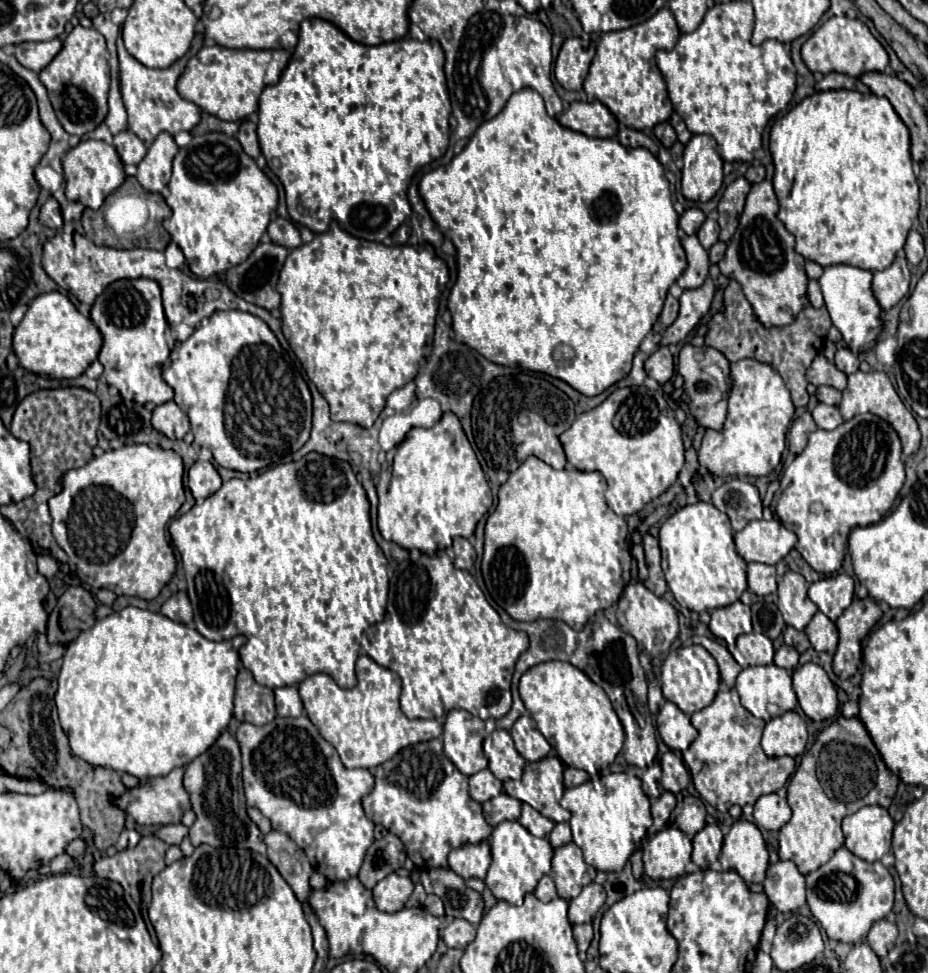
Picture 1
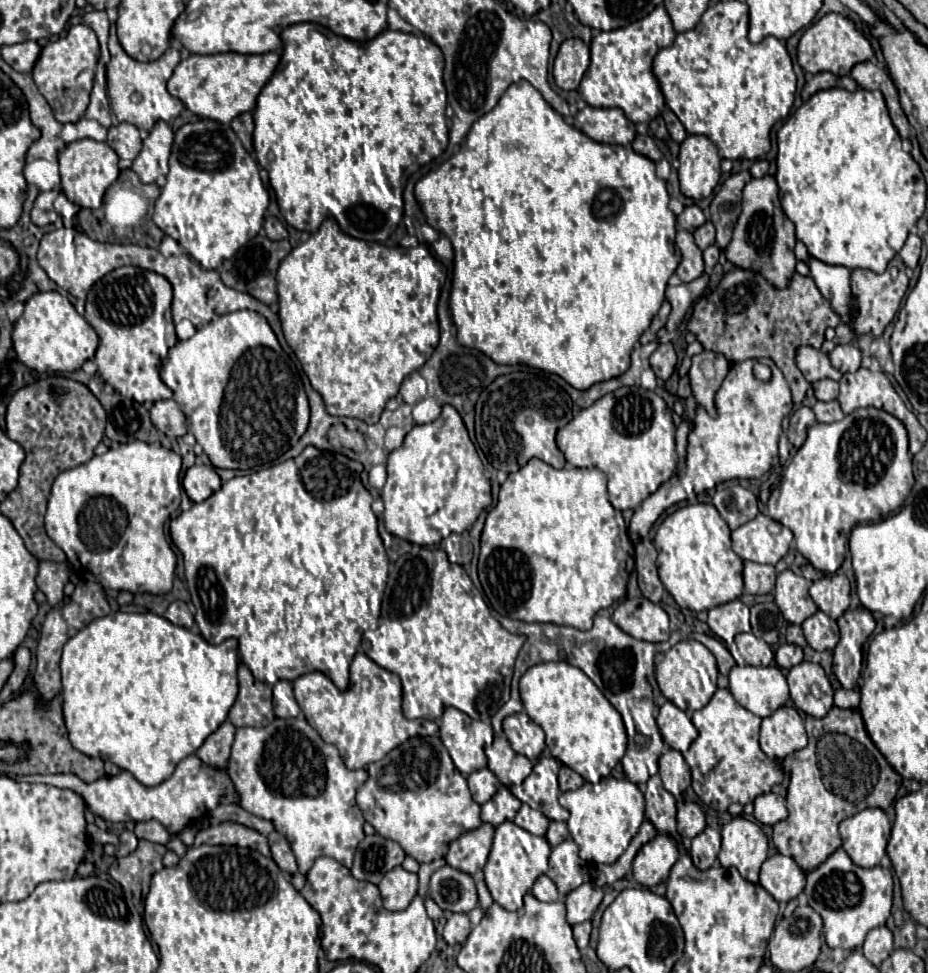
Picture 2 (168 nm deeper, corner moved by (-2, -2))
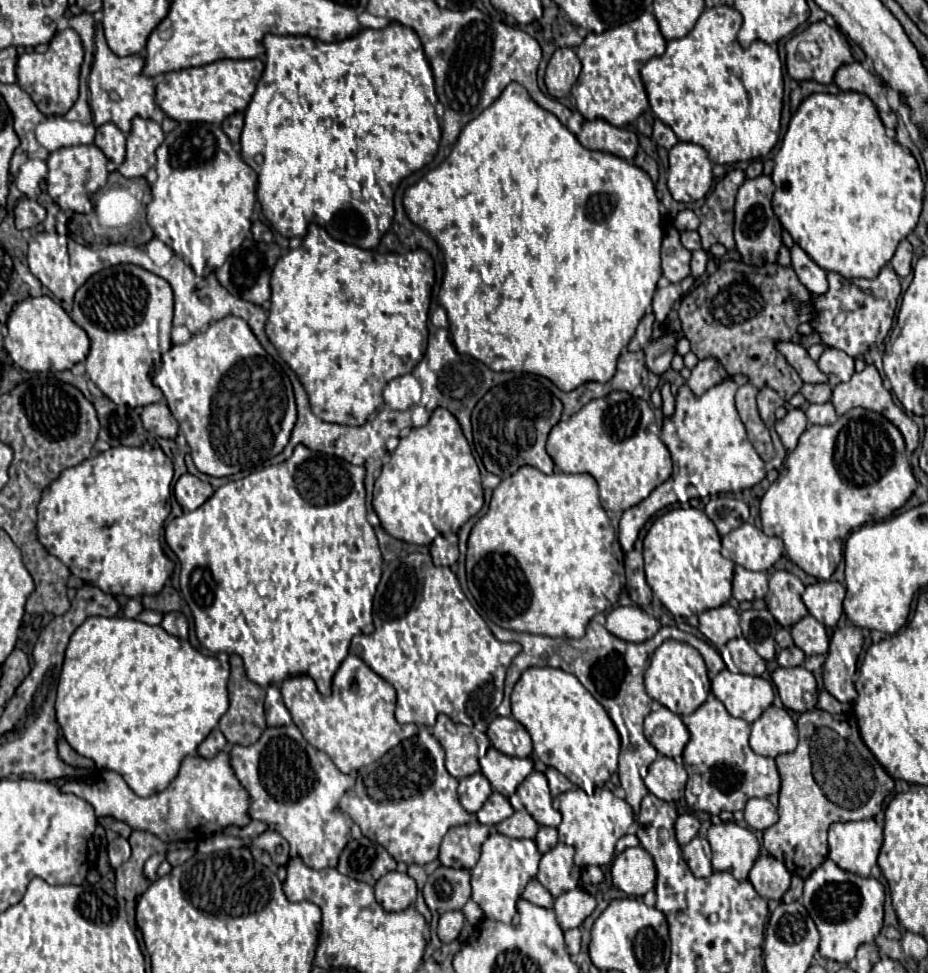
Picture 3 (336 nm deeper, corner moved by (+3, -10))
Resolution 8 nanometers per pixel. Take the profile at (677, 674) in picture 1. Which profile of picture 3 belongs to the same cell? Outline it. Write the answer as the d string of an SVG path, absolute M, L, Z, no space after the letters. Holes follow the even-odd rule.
M665 640L649 660L649 668L645 670L645 688L653 700L675 714L685 716L695 712L705 702L711 690L711 682L707 678L705 662L693 646L677 640Z

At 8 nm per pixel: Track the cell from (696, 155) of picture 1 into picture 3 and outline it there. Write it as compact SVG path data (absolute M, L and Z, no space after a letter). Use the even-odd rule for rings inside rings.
M677 142L669 150L667 186L675 200L695 202L705 198L713 184L711 162L707 152L691 142Z

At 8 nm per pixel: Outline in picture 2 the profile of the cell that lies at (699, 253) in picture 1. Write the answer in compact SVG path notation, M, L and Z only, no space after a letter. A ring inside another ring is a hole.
M678 230L676 246L682 252L682 262L676 270L678 278L682 282L692 282L692 280L700 278L704 274L704 260L702 260L702 250L694 242L694 236L686 230Z

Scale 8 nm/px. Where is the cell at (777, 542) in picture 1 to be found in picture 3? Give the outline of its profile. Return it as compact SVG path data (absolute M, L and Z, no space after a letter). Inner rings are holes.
M741 524L721 538L723 554L731 558L735 564L755 570L767 572L783 554L783 542L775 536L765 536L753 524Z

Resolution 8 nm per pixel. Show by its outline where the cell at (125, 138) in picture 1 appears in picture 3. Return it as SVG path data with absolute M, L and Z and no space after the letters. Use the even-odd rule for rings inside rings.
M111 122L97 128L95 146L107 156L107 160L121 164L125 158L125 134Z

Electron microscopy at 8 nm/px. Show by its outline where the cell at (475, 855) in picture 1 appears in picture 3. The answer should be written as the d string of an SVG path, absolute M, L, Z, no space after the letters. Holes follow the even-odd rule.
M475 818L463 826L451 828L441 842L439 862L449 868L473 868L489 832L489 826L479 824Z

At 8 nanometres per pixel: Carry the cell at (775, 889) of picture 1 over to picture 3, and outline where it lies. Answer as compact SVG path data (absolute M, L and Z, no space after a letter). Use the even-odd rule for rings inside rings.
M759 856L749 872L749 880L759 896L767 900L781 900L787 892L791 874L783 862L777 862L773 856Z

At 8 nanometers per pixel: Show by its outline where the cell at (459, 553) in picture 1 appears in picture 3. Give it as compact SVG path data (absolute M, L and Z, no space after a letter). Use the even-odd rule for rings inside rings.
M439 534L430 544L430 555L436 566L450 567L458 561L459 549L454 538L456 538L456 536L448 537Z

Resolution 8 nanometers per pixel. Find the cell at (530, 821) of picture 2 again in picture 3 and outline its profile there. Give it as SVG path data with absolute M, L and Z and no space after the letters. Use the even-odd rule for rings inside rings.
M521 810L521 812L515 812L511 818L505 818L503 822L499 822L495 830L509 838L531 838L533 840L539 830L539 824L529 816L529 812Z

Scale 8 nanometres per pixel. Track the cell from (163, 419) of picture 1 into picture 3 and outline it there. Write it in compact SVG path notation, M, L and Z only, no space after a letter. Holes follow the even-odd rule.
M165 400L145 406L141 420L143 420L145 430L151 432L153 436L159 436L159 438L175 438L177 436L179 426L177 426L177 420L173 418L173 414L169 412Z

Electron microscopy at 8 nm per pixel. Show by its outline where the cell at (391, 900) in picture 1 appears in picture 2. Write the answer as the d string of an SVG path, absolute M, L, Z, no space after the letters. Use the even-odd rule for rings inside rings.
M402 866L390 870L378 884L386 910L404 910L418 890L418 876L406 872Z

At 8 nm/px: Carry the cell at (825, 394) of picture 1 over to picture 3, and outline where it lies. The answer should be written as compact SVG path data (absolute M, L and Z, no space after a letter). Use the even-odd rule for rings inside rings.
M803 384L801 394L805 396L807 402L829 402L831 400L831 386L829 384Z

